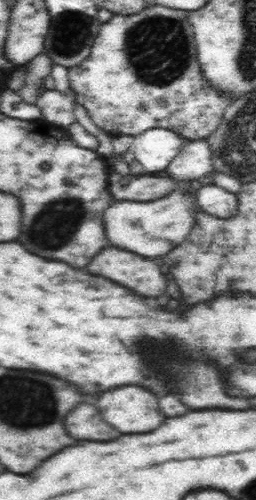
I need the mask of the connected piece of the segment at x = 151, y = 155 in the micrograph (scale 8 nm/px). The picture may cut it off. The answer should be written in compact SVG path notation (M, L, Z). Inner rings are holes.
M155 128L134 136L131 151L142 171L159 173L169 169L175 157L189 141L170 129Z

